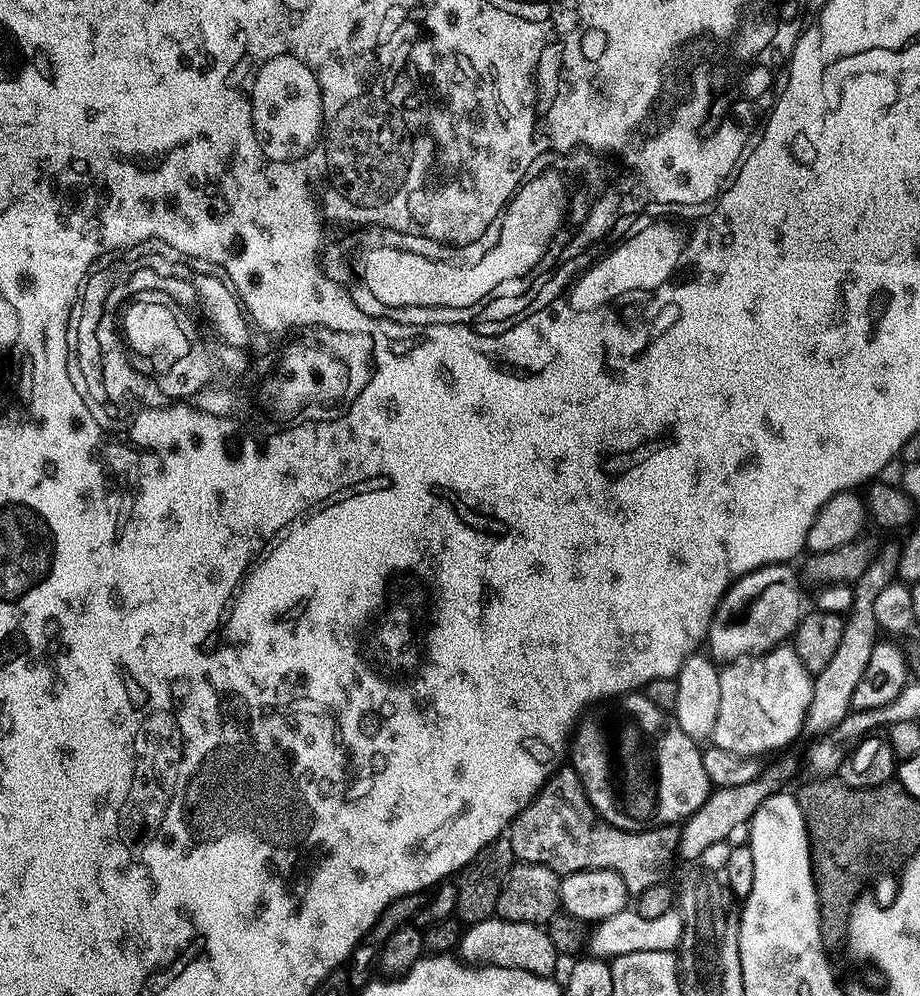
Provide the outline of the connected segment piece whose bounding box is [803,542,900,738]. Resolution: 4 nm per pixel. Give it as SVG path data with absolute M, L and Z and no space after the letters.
M899 543L888 544L885 548L883 545L870 562L870 566L866 566L862 578L858 578L856 583L851 585L852 604L844 616L844 629L842 638L838 641L838 650L834 653L834 658L826 662L825 668L815 673L812 681L812 697L806 710L803 729L805 733L810 734L809 737L825 736L826 733L833 732L848 717L848 713L853 711L854 689L858 687L858 681L870 662L870 654L878 642L876 632L881 631L880 620L876 616L878 594L882 594L882 590L886 590L886 586L890 586L897 579L899 557Z

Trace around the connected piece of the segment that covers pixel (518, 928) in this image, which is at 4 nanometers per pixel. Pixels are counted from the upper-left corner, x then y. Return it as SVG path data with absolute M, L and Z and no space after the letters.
M493 918L463 929L458 945L458 956L469 966L491 966L494 968L513 968L526 970L535 976L551 977L556 968L558 955L554 943L541 925L526 922L510 922Z

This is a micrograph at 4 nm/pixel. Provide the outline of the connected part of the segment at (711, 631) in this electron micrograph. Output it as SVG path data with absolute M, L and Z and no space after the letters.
M788 562L767 564L765 568L748 572L742 579L735 580L728 593L720 600L708 627L706 648L709 648L707 651L713 661L727 662L743 656L760 656L763 652L770 651L771 648L781 647L795 633L802 615L802 607L800 608L800 584L802 585L802 580L797 569L795 572L792 567L793 565Z

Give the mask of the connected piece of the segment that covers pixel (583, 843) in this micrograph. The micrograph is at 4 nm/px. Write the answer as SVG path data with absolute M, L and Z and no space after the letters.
M560 766L513 818L506 829L506 839L517 861L541 864L558 874L591 868L614 870L622 882L626 882L629 893L635 894L665 879L664 871L678 852L680 828L662 824L643 832L627 832L607 824L596 815L594 806L586 798L578 774L570 766Z

